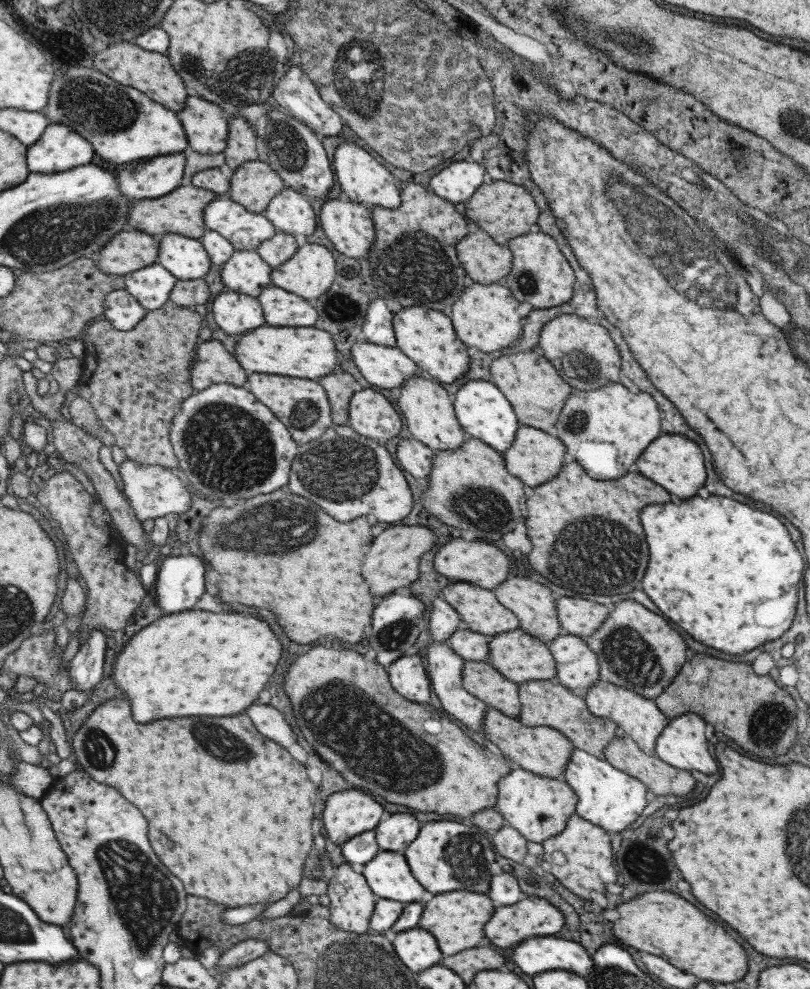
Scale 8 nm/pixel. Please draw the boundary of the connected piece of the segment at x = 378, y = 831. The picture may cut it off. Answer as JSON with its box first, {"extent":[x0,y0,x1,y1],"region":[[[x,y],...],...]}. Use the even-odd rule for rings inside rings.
{"extent":[374,814,418,852],"region":[[[391,814],[389,818],[381,820],[374,828],[374,837],[379,850],[393,850],[401,852],[418,833],[417,820],[409,814]]]}

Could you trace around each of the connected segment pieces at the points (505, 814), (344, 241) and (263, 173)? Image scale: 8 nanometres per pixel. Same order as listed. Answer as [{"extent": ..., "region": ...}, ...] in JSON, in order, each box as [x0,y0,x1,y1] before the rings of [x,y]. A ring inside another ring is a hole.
[{"extent":[492,768,578,843],"region":[[[520,768],[511,769],[497,781],[496,787],[498,793],[492,809],[529,842],[541,843],[559,834],[568,818],[575,813],[578,801],[577,795],[564,780],[542,777]]]},{"extent":[319,195,374,259],"region":[[[331,195],[319,211],[319,224],[333,248],[347,258],[365,259],[374,241],[372,212]]]},{"extent":[226,161,285,213],"region":[[[246,161],[228,173],[229,189],[226,194],[231,201],[252,213],[266,209],[273,196],[285,188],[283,180],[265,161]]]}]

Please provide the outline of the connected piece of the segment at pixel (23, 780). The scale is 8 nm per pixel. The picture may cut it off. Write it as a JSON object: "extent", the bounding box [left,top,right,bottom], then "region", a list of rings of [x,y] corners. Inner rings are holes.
{"extent":[10,762,53,798],"region":[[[20,762],[16,766],[14,778],[10,780],[23,794],[33,798],[41,798],[53,782],[48,771],[29,763]]]}

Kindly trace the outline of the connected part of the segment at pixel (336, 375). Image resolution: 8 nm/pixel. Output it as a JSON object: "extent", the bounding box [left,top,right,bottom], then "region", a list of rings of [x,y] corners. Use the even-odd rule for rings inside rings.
{"extent":[316,370,357,425],"region":[[[333,370],[325,378],[317,378],[316,381],[323,387],[327,394],[330,406],[330,417],[333,425],[348,424],[348,406],[351,395],[355,392],[357,384],[351,378],[351,374]]]}

